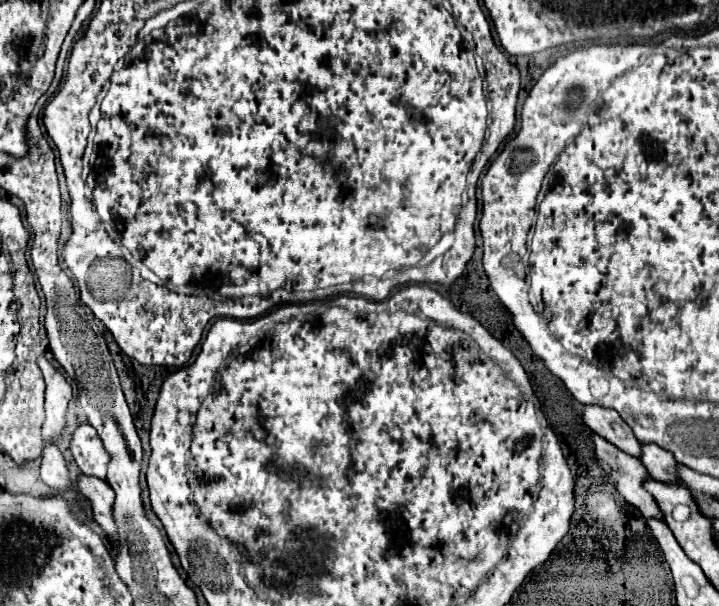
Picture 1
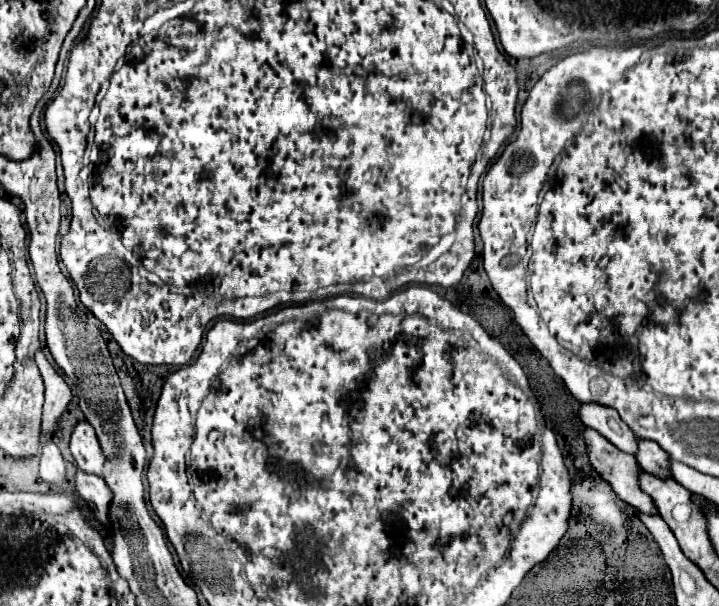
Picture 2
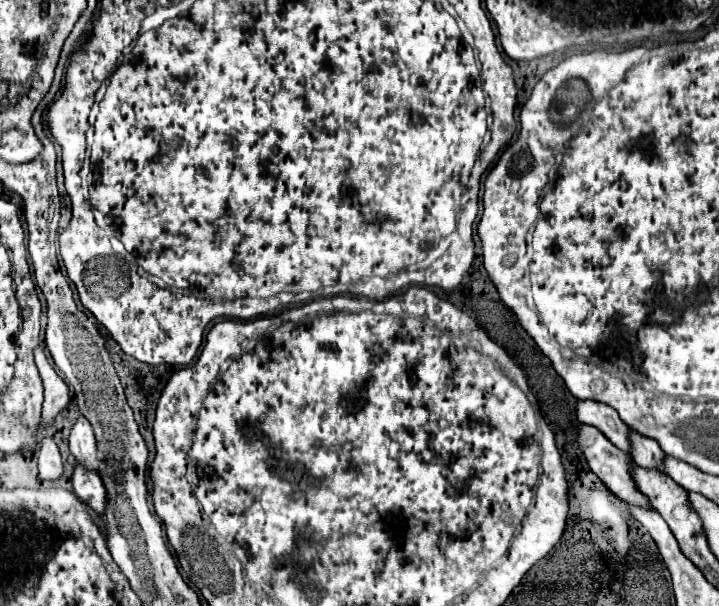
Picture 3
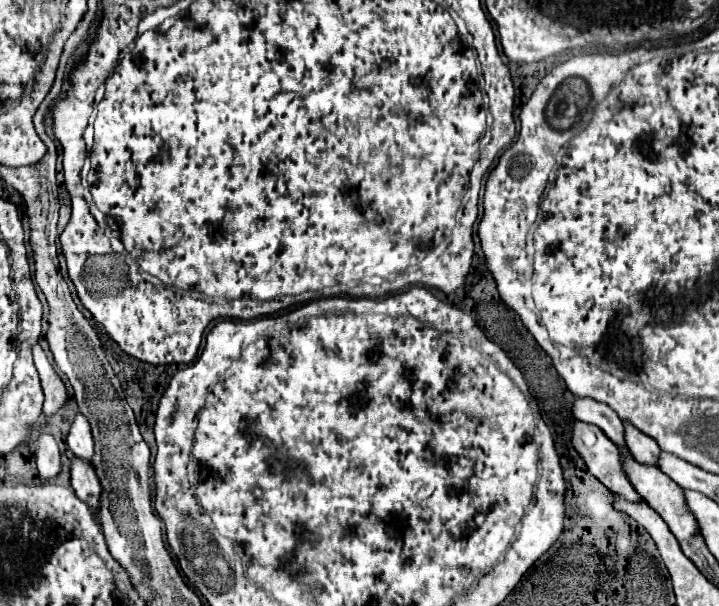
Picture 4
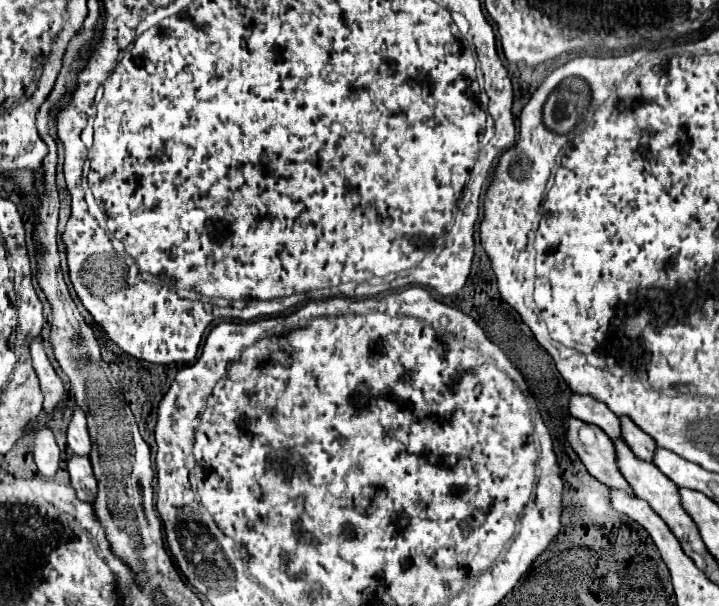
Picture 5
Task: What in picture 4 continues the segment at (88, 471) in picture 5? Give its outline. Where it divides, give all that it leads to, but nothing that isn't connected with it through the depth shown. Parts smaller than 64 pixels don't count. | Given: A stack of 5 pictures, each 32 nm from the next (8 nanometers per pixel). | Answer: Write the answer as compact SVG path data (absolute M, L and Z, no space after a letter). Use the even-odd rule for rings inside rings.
M72 460L72 480L70 480L76 496L86 502L90 508L100 508L100 480L84 460Z

